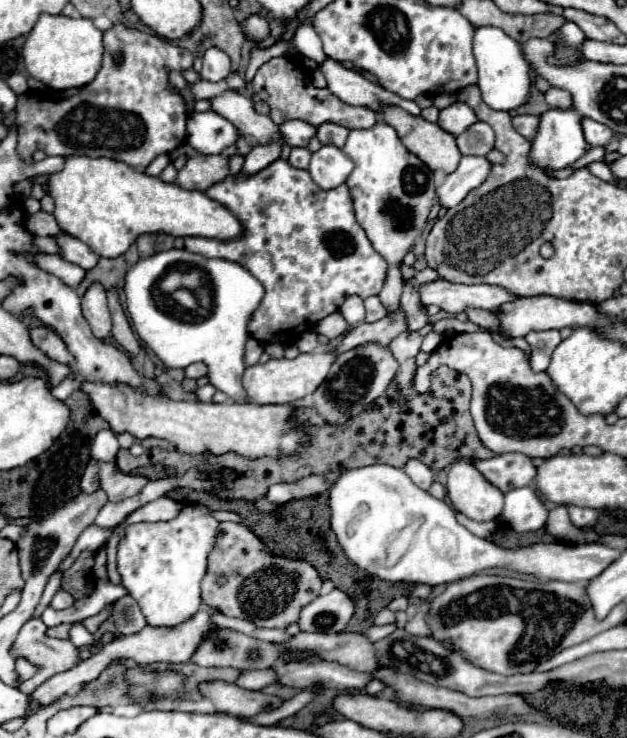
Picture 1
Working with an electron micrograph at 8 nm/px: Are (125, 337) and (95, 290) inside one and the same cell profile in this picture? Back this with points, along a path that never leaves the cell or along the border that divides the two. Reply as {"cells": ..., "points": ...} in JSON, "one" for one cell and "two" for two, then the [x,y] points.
{"cells":"two","points":[[107,291],[107,303],[111,312],[111,319],[113,324],[111,337]]}

